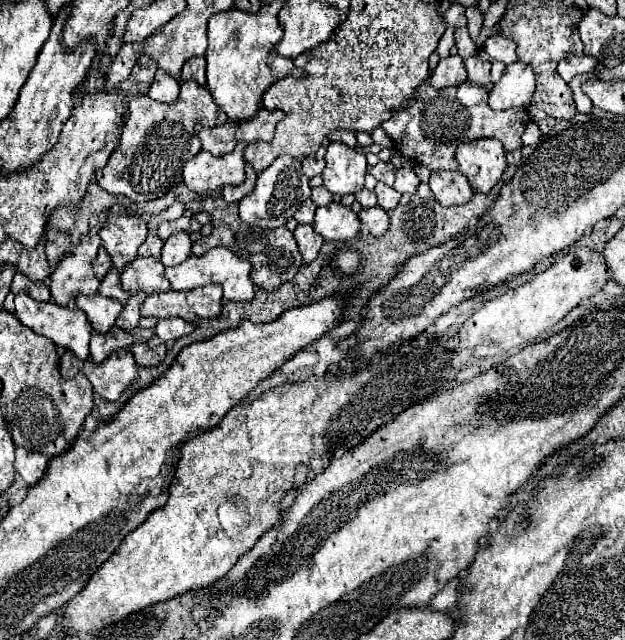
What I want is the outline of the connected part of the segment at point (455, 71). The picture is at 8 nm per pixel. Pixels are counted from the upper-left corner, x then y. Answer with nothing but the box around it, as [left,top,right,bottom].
[430,55,466,89]

